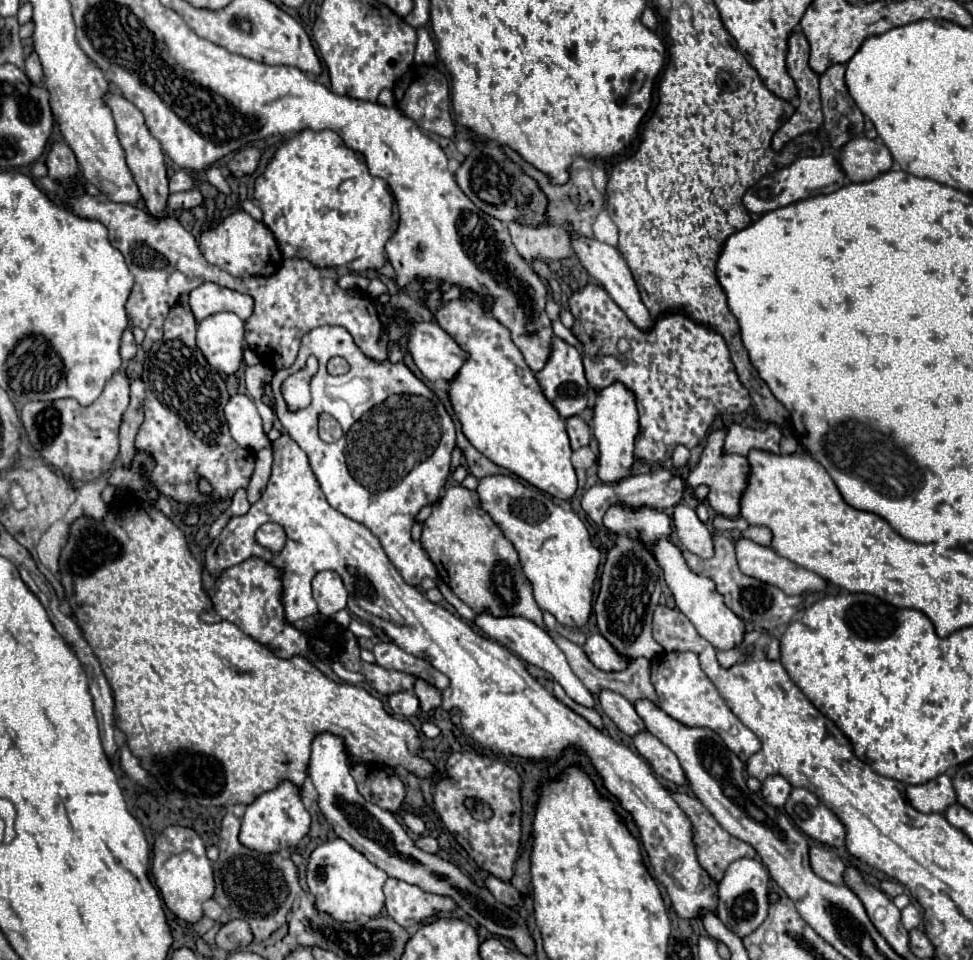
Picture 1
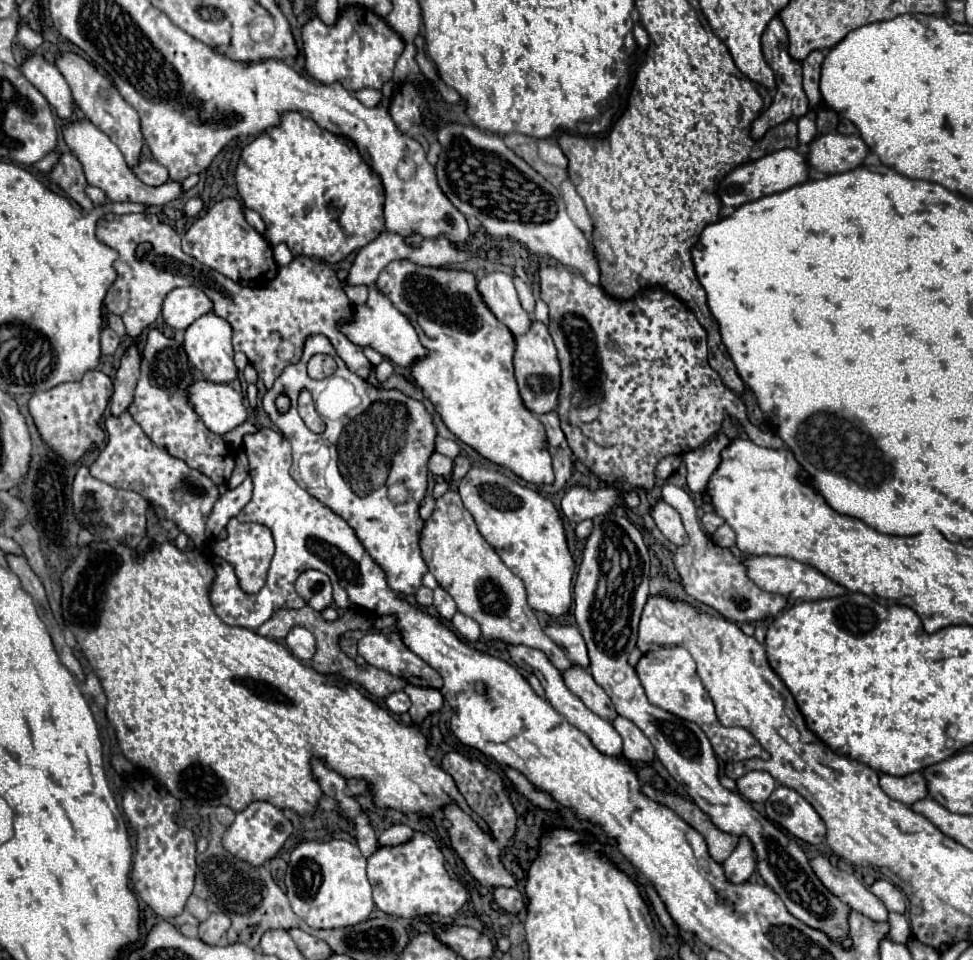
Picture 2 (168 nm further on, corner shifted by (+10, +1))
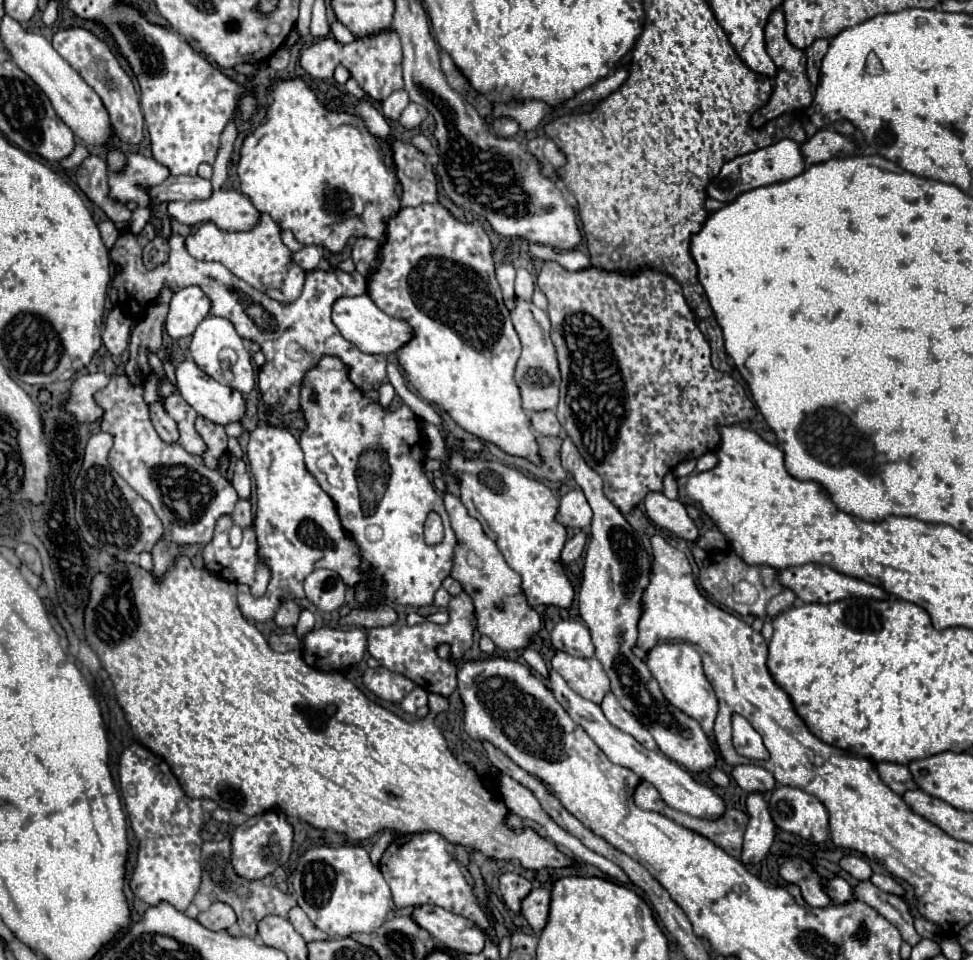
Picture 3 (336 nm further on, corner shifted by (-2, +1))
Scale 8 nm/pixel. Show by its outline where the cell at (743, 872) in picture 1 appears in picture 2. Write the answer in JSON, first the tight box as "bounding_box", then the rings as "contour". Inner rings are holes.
{"bounding_box":[722,837,756,885],"contour":[[[740,837],[738,847],[734,849],[734,853],[722,863],[724,867],[724,875],[730,883],[740,885],[746,883],[748,877],[754,873],[756,869],[756,855],[752,849],[752,843],[746,837]]]}

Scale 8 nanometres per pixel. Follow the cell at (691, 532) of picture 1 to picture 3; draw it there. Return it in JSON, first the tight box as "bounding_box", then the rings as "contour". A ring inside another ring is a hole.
{"bounding_box":[644,491,698,541],"contour":[[[650,491],[644,499],[644,505],[646,505],[648,517],[656,525],[668,529],[670,533],[678,535],[680,539],[686,539],[686,541],[698,539],[698,529],[696,529],[694,521],[690,519],[684,503],[668,499],[664,493]]]}

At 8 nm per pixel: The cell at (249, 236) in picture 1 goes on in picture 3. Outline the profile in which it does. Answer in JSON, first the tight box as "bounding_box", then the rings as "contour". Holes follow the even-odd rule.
{"bounding_box":[186,215,306,303],"contour":[[[264,215],[262,223],[252,231],[240,233],[226,233],[214,223],[204,223],[196,233],[186,237],[186,251],[194,259],[218,261],[226,265],[236,277],[280,303],[294,303],[302,293],[306,271],[292,259],[292,251],[282,243],[280,227],[272,221],[270,215]]]}

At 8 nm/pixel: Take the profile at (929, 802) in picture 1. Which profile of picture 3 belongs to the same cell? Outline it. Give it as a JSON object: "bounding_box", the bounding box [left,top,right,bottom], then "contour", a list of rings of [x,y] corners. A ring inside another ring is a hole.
{"bounding_box":[876,763,916,795],"contour":[[[878,763],[878,765],[876,765],[876,771],[878,771],[880,779],[882,779],[892,791],[896,791],[898,795],[902,795],[904,791],[916,787],[906,765],[900,765],[900,763]]]}

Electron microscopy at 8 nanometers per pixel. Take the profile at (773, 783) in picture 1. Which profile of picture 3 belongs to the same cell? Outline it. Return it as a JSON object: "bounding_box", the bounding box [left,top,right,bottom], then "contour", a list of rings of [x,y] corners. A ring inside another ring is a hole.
{"bounding_box":[732,765,774,793],"contour":[[[736,765],[732,769],[732,779],[748,793],[766,793],[774,789],[774,775],[758,765]]]}

